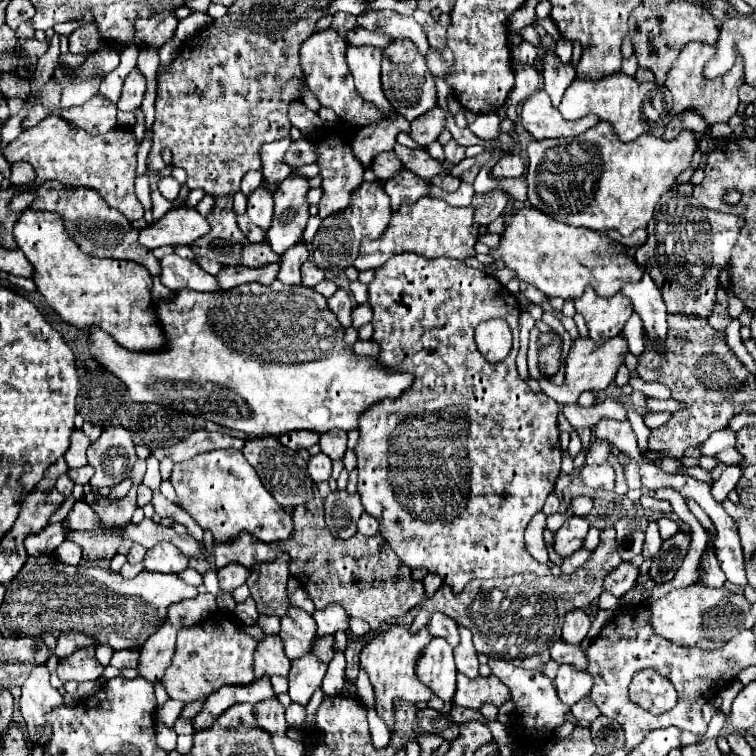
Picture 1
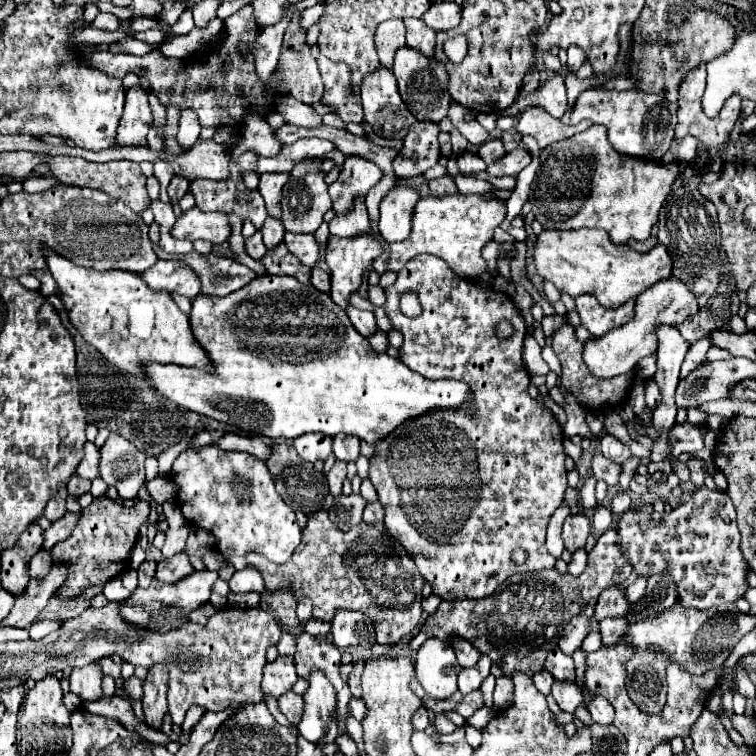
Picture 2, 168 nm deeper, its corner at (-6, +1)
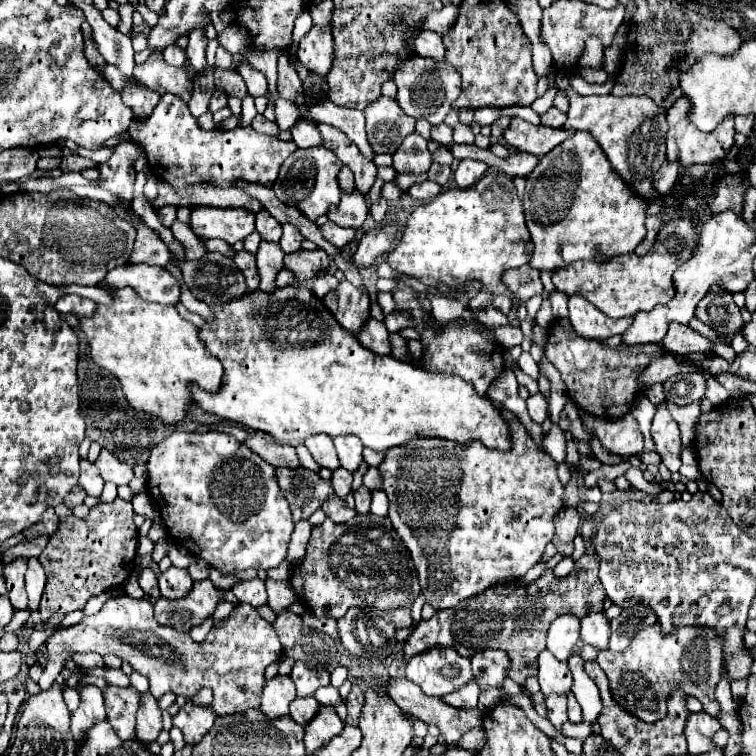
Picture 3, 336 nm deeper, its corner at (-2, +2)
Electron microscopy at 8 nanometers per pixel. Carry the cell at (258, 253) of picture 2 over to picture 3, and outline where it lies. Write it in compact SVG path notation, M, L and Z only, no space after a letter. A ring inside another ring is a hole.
M241 249L235 253L233 257L235 265L243 271L245 281L247 281L247 289L253 291L259 287L259 273L257 273L257 263L255 263L255 253L249 253L247 249Z

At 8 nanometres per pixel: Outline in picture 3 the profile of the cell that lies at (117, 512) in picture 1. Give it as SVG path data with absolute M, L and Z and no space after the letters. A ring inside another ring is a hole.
M115 499L113 503L97 503L85 519L77 519L75 515L63 517L59 529L39 555L47 573L39 611L41 619L47 621L53 613L65 615L83 609L89 597L123 585L137 555L137 541L139 533L133 523L133 505L129 501Z

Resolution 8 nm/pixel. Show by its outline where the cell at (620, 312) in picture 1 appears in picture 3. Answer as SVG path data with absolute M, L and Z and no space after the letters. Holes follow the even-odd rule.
M579 295L569 297L569 319L577 335L595 341L603 341L611 335L621 335L633 323L633 317L623 317L623 319L607 317Z

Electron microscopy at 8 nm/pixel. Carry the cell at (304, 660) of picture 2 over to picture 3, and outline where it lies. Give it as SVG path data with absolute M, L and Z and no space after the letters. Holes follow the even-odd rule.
M297 661L291 671L291 679L297 687L299 697L307 697L315 693L319 687L329 685L329 671L325 669L309 669L303 661Z

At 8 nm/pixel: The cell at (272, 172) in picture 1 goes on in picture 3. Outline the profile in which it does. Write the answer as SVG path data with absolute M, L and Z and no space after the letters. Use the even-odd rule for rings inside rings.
M261 209L257 213L255 229L261 233L261 239L267 239L267 241L279 241L281 237L281 223L267 209Z

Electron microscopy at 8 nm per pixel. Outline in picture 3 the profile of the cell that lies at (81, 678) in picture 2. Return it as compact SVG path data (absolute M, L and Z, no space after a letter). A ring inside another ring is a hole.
M83 685L77 687L81 703L77 711L71 715L71 733L75 741L79 743L79 737L83 737L83 729L89 729L95 721L105 719L105 705L103 705L103 693L95 685Z

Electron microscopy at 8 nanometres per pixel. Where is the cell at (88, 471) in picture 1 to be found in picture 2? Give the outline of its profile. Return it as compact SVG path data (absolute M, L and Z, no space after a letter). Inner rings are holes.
M73 476L73 478L69 480L69 484L67 484L69 494L71 494L71 496L77 496L77 498L79 498L81 494L89 492L89 488L91 488L91 482L87 482L87 480L79 478L79 476Z

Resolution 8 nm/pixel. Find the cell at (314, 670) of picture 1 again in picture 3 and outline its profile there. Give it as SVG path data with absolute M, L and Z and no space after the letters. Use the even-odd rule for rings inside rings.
M321 705L315 713L315 717L305 725L305 749L307 753L313 753L331 737L339 735L343 729L343 721L337 717L335 709L331 705Z

